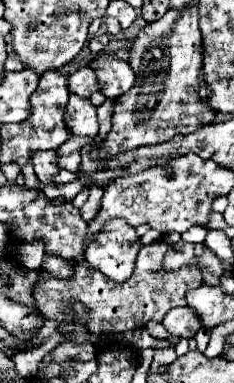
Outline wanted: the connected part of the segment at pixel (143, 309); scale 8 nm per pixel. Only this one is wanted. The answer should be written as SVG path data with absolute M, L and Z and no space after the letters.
M157 241L153 245L143 245L137 257L135 273L125 283L113 283L111 279L105 279L101 271L89 267L89 263L79 257L73 267L73 275L69 279L53 277L47 271L39 271L37 285L33 287L33 299L35 307L45 315L47 319L53 319L55 323L65 323L73 319L73 303L79 301L89 311L89 323L91 333L95 335L113 335L123 333L131 329L141 329L149 321L163 321L163 317L179 305L187 305L185 293L189 289L195 289L203 281L203 273L195 265L185 265L177 271L165 271L163 269L163 257L165 257L167 243Z

